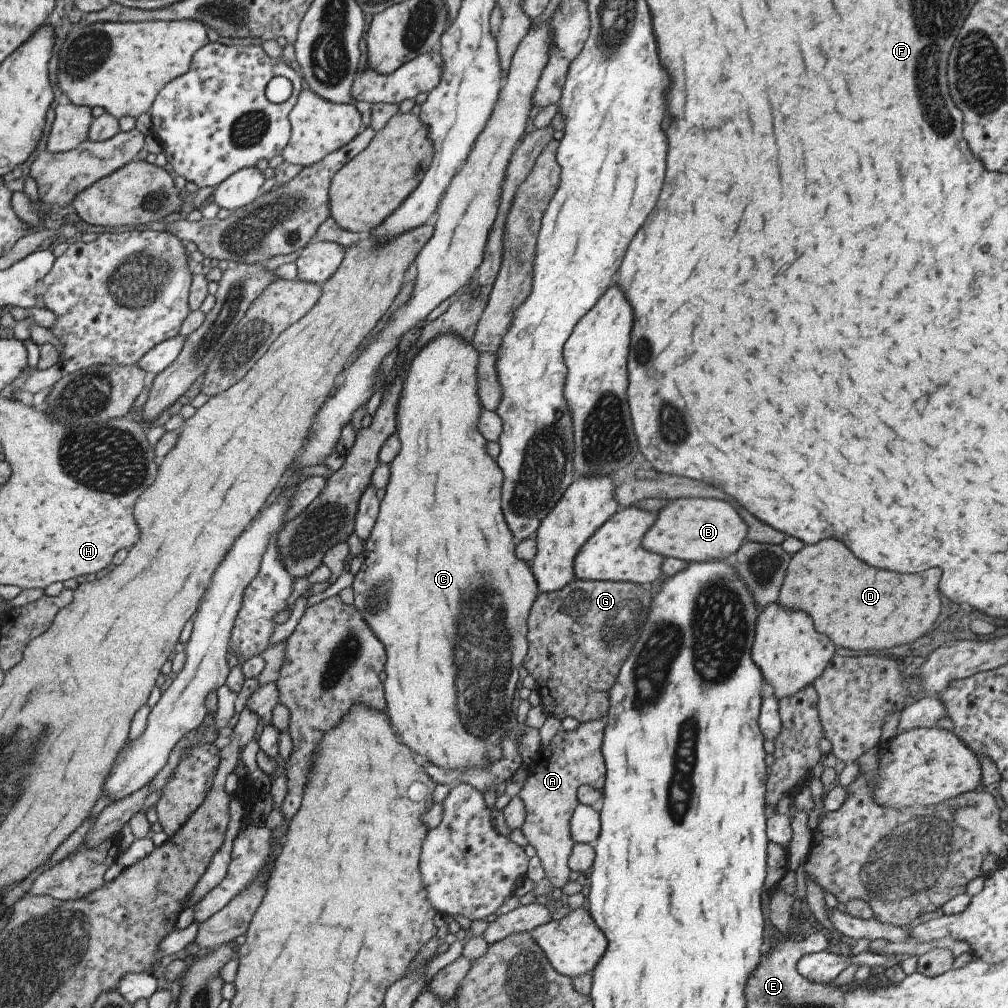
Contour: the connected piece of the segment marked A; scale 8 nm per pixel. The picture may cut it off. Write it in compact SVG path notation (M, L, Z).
M603 719L580 723L573 732L561 730L556 732L552 742L541 749L531 765L527 766L529 775L520 790L519 798L525 805L526 817L522 824L522 833L528 843L536 849L536 853L551 890L563 887L570 882L571 874L568 867L574 842L570 836L569 823L578 806L577 789L582 785L592 785L604 792L606 784L606 762L602 756L602 740L604 740Z

